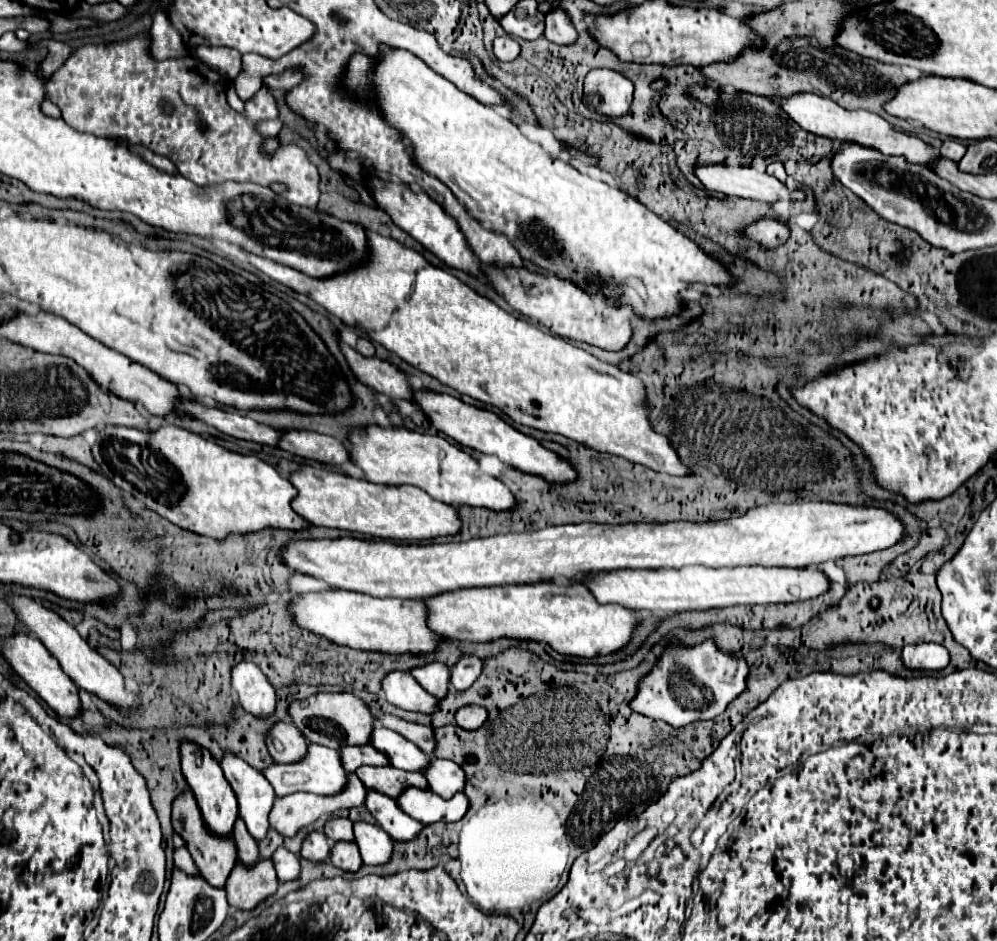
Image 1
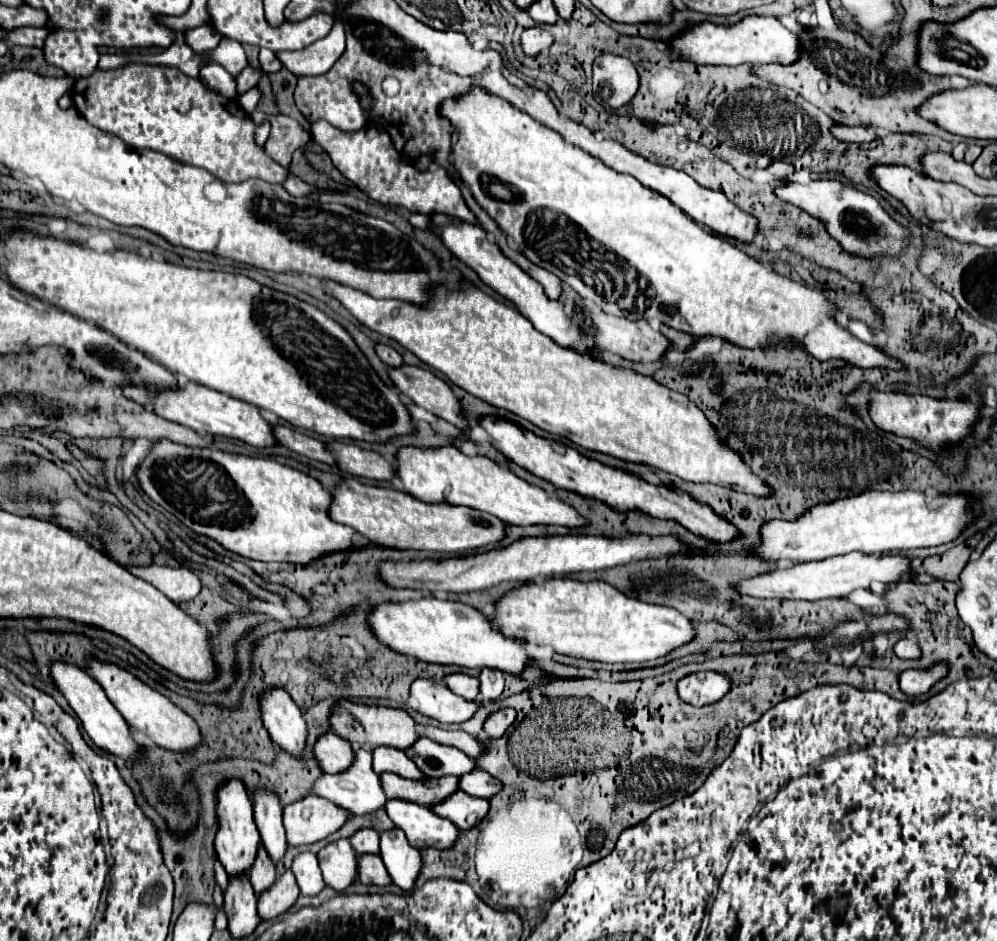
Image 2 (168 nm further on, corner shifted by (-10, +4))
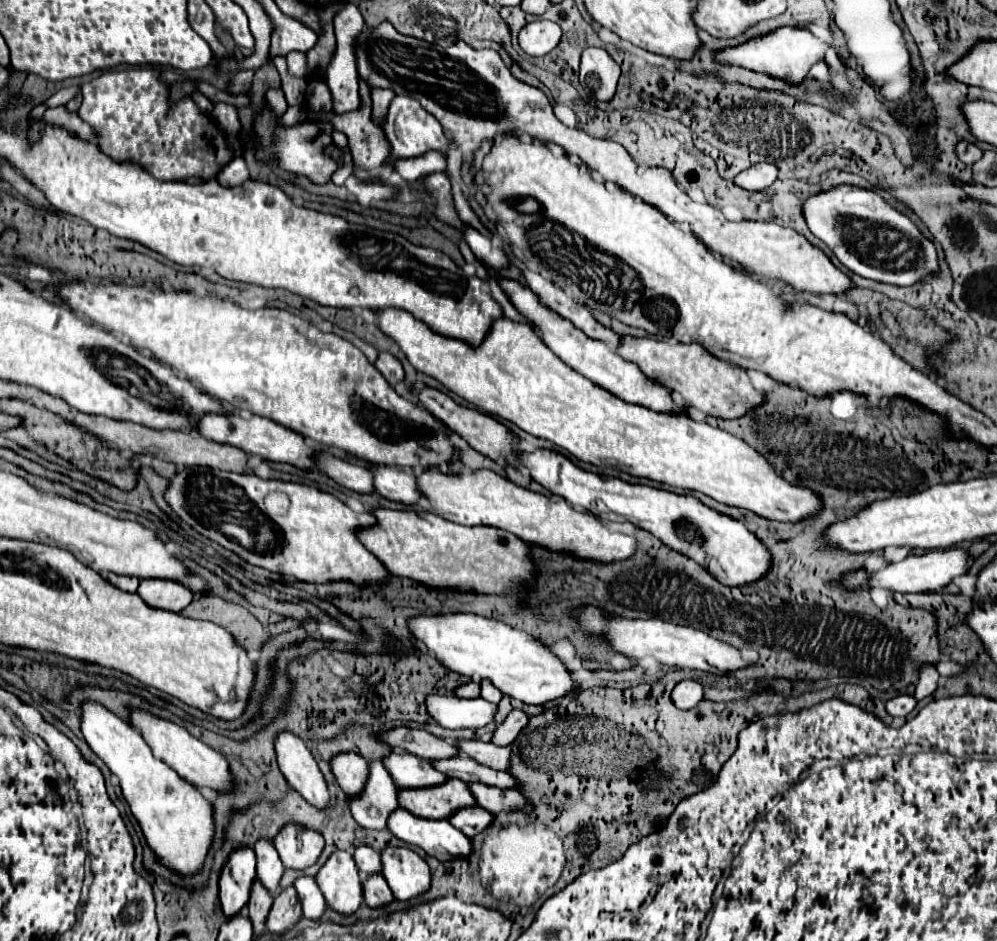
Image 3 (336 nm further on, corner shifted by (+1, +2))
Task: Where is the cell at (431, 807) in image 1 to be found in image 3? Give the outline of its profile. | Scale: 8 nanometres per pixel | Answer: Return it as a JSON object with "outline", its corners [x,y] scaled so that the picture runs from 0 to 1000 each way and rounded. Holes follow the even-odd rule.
{"outline":[[[476,858],[476,860],[460,860],[450,868],[450,875],[456,877],[460,883],[464,883],[468,889],[476,889],[484,881],[488,881],[494,875],[496,866],[490,862]]]}

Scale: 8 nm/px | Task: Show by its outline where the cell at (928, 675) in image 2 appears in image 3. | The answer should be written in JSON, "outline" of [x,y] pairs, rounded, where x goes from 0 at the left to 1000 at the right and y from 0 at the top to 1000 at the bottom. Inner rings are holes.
{"outline":[[[904,739],[904,741],[898,741],[898,743],[890,745],[890,758],[894,762],[910,762],[918,753],[918,749],[920,749],[918,741]]]}

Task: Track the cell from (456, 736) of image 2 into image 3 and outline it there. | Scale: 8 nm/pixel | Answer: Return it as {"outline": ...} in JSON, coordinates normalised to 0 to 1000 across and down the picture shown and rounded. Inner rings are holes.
{"outline":[[[460,787],[458,790],[462,800],[480,809],[482,813],[494,815],[494,817],[511,817],[513,811],[513,794],[501,794],[494,790],[482,790],[482,787]]]}

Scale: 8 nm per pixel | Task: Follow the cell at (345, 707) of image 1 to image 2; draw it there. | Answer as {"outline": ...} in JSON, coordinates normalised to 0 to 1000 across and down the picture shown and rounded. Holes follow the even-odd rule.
{"outline":[[[341,743],[337,753],[331,758],[331,777],[349,785],[353,792],[389,792],[397,796],[407,796],[417,787],[415,766],[405,753],[385,751],[385,749],[369,749],[369,747],[355,747],[351,743]]]}

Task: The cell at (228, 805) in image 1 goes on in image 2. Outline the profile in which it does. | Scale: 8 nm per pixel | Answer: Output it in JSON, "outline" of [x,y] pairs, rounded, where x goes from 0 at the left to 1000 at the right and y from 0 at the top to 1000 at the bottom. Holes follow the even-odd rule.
{"outline":[[[229,828],[229,832],[219,832],[217,836],[217,870],[219,870],[219,881],[217,881],[217,892],[215,892],[215,902],[229,926],[229,930],[241,930],[251,923],[251,919],[257,913],[257,902],[261,896],[261,887],[253,868],[253,851],[247,843],[247,834],[241,828]]]}

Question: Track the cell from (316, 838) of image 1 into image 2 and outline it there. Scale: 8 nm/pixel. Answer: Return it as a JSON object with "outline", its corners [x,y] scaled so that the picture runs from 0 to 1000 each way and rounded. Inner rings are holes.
{"outline":[[[339,892],[329,896],[319,906],[321,923],[325,930],[325,938],[337,947],[345,947],[351,938],[359,934],[357,928],[357,906],[349,892]]]}

